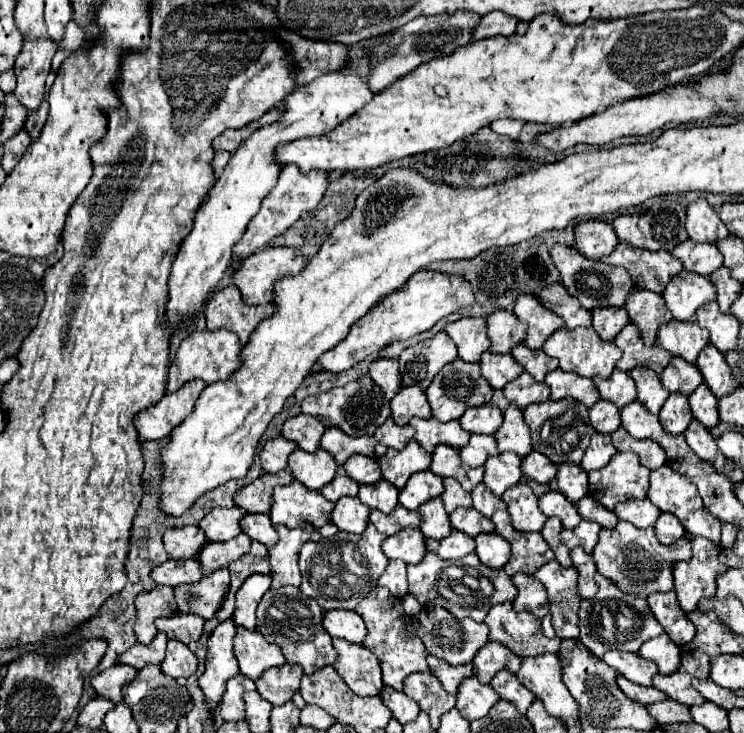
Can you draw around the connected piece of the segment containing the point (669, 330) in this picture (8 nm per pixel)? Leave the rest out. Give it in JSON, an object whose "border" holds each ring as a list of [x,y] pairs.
{"border":[[[670,321],[658,331],[658,345],[674,357],[694,363],[700,351],[710,343],[708,331],[698,327],[696,321]]]}

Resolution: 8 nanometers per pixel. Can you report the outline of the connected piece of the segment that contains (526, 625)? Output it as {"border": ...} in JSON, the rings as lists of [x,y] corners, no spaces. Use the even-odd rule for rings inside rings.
{"border":[[[512,603],[494,605],[488,611],[484,623],[490,629],[488,639],[502,643],[520,659],[558,653],[560,639],[546,639],[542,635],[540,623],[534,623],[534,617],[530,613],[516,613],[512,609]]]}

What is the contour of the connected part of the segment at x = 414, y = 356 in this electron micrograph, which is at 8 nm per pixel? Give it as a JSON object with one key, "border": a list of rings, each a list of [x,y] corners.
{"border":[[[440,331],[436,337],[420,341],[402,351],[398,357],[402,385],[418,385],[422,391],[426,391],[434,375],[454,359],[458,359],[456,345],[446,335],[446,331]]]}

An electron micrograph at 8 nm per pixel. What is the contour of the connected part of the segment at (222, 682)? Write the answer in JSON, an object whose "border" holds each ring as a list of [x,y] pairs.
{"border":[[[232,619],[222,621],[208,639],[208,655],[206,655],[206,671],[198,679],[200,689],[206,695],[206,705],[210,713],[214,713],[222,701],[226,691],[226,681],[238,675],[238,663],[232,653],[232,637],[236,625]]]}

